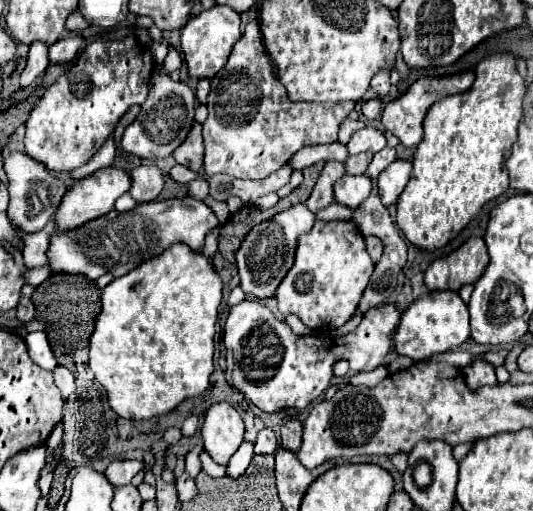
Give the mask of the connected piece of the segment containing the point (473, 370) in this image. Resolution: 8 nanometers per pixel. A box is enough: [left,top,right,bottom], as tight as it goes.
[463,359,499,393]

